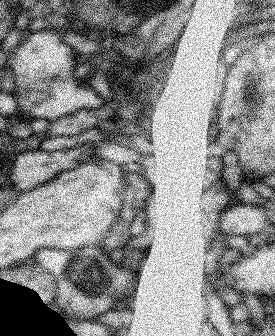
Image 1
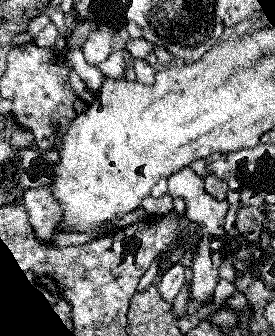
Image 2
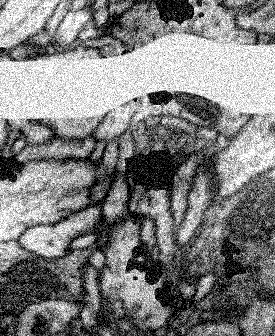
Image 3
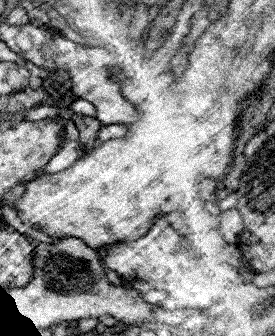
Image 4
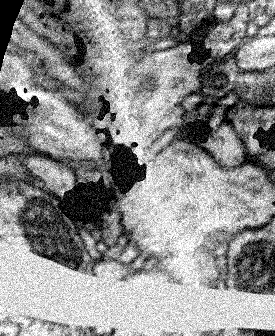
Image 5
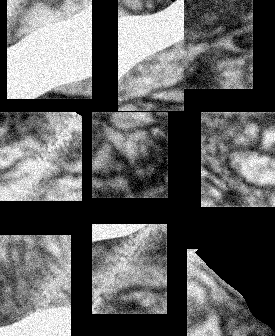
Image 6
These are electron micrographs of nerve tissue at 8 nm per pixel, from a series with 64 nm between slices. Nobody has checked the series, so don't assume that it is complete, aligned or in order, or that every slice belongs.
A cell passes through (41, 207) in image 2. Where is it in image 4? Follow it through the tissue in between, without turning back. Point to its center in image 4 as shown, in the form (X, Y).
(9, 214)

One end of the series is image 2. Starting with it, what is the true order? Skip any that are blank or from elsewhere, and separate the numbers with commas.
2, 4, 5, 3, 1, 6

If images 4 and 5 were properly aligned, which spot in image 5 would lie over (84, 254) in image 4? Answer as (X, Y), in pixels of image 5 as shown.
(235, 254)

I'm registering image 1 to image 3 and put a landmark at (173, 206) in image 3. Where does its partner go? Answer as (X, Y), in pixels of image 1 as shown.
(123, 65)

